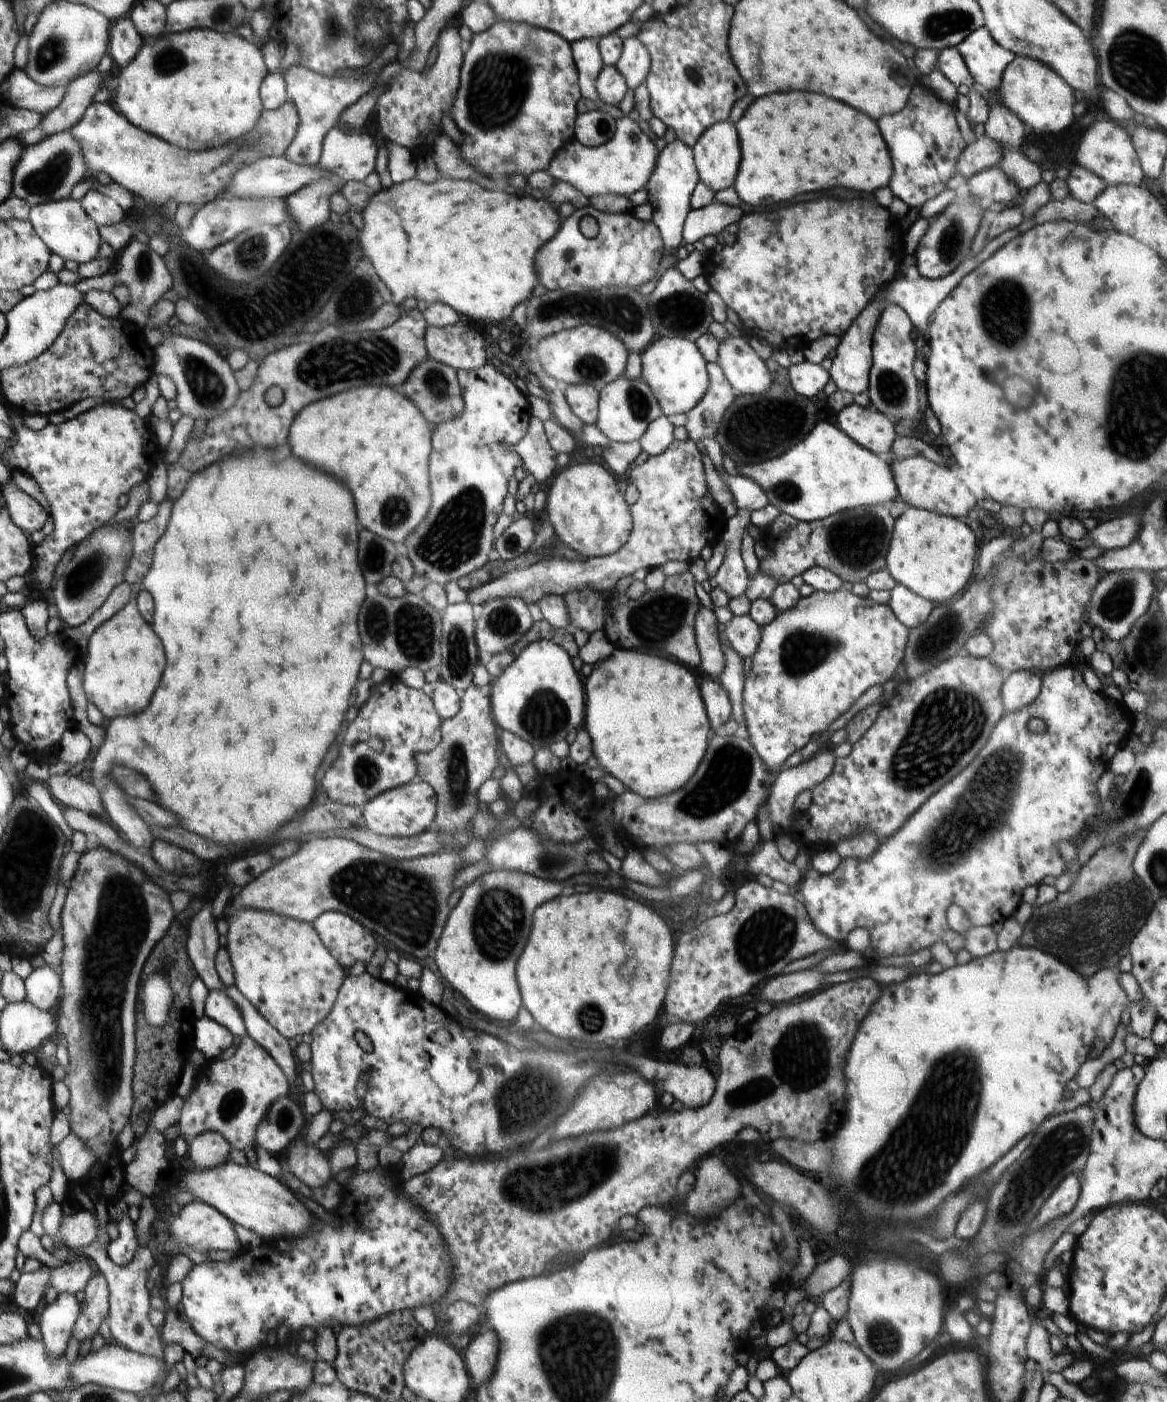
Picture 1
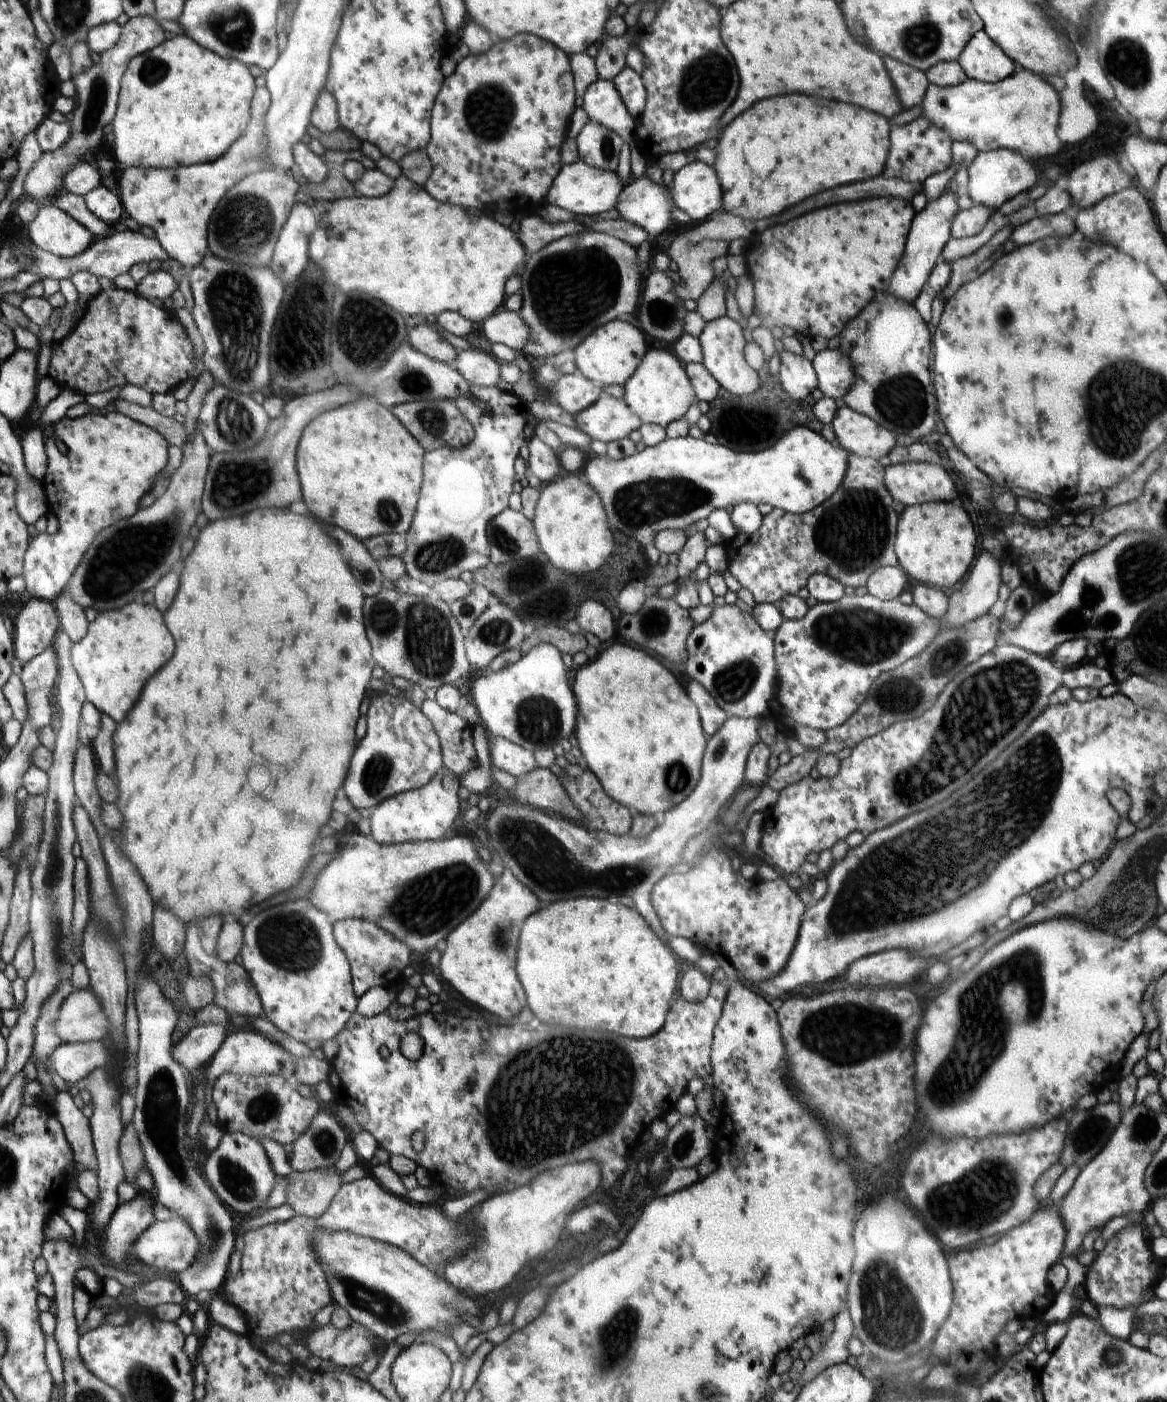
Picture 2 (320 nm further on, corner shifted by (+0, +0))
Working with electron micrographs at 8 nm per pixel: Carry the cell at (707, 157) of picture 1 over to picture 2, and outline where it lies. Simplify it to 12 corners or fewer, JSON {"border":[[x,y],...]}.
{"border":[[701,161],[676,172],[675,206],[696,221],[723,206],[714,166]]}

